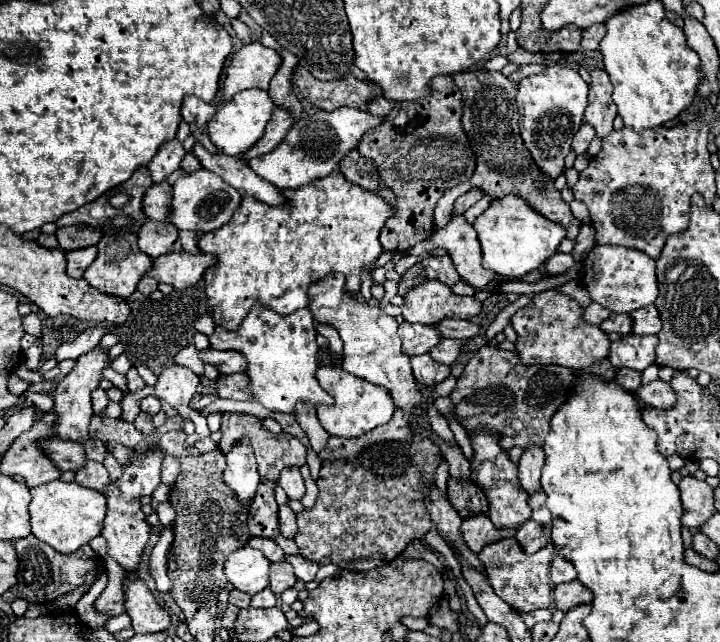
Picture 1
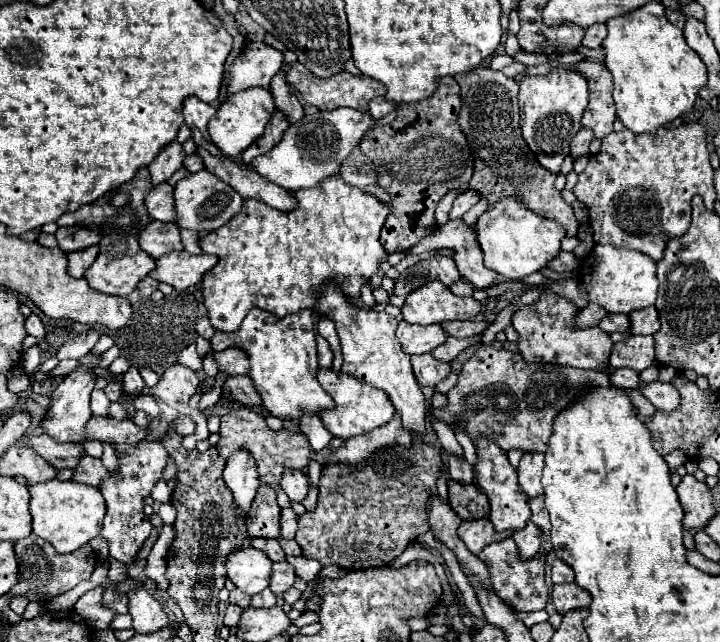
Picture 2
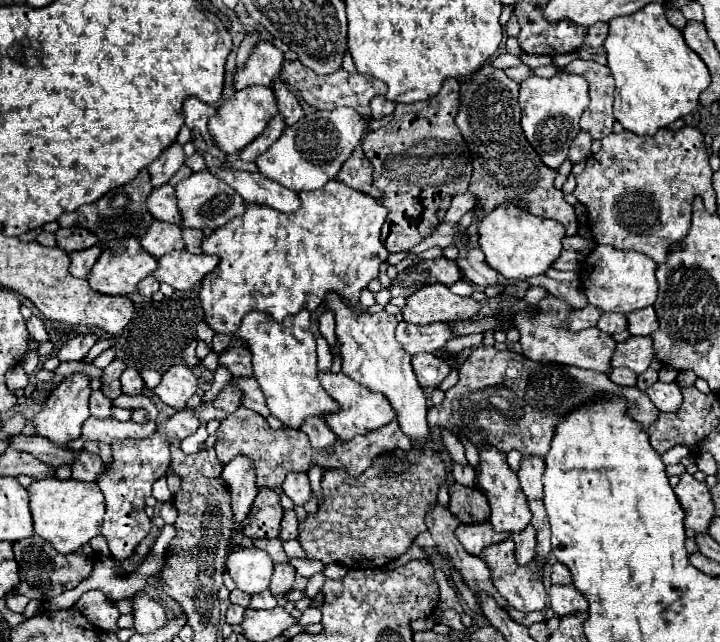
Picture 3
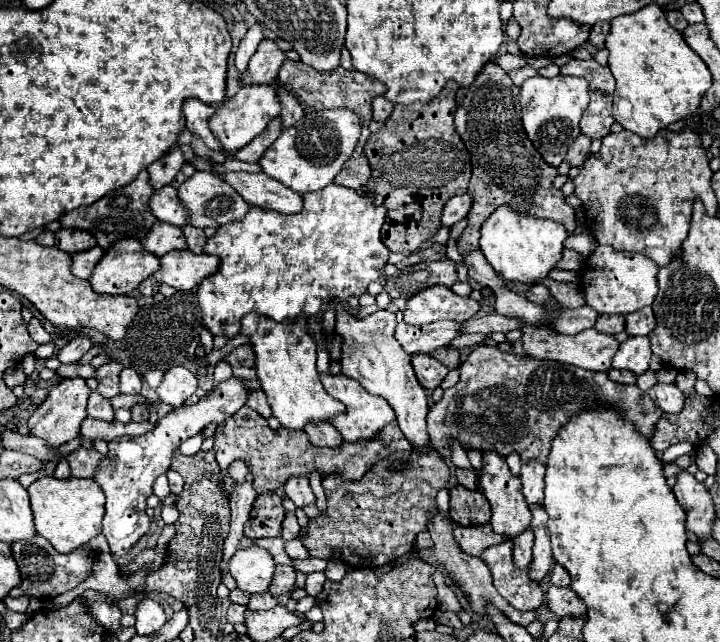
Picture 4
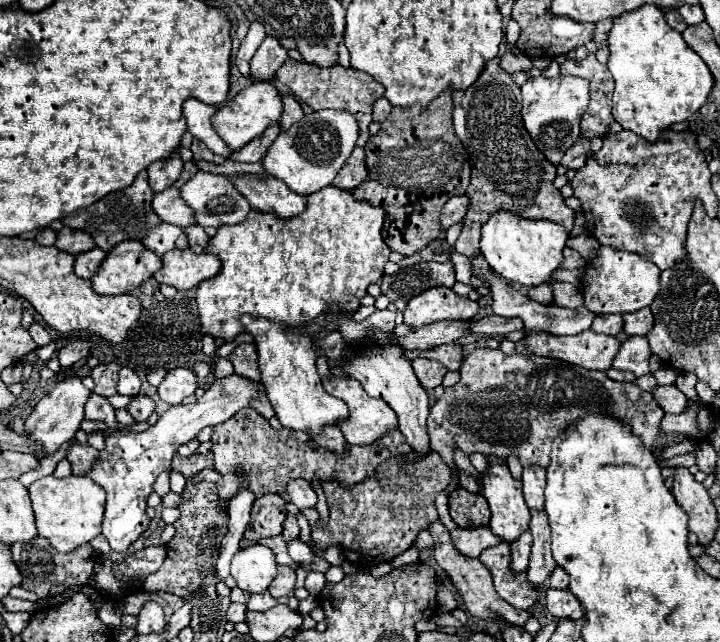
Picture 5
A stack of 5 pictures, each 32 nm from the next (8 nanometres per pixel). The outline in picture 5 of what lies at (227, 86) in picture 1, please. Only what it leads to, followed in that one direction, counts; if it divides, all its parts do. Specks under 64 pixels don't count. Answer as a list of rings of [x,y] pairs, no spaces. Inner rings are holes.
[[[264,38],[260,48],[250,60],[250,76],[254,80],[272,80],[276,70],[288,60],[288,52],[278,44],[276,38]]]

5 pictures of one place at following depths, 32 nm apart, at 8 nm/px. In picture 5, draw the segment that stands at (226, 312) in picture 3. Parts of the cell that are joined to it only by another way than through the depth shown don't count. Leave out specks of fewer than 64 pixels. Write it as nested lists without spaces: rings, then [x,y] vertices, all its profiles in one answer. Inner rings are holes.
[[[330,184],[324,188],[324,192],[306,196],[306,210],[300,216],[292,216],[282,222],[276,214],[250,210],[244,222],[220,226],[218,232],[210,238],[206,252],[216,254],[222,260],[222,268],[216,276],[204,280],[196,288],[202,334],[230,342],[244,332],[244,326],[240,322],[242,314],[252,314],[254,318],[266,318],[288,326],[302,326],[304,322],[318,318],[330,308],[330,304],[342,312],[354,314],[360,308],[360,298],[366,296],[366,288],[380,280],[384,274],[384,264],[388,262],[390,248],[380,234],[384,214],[384,208],[356,200],[352,190],[342,190]]]

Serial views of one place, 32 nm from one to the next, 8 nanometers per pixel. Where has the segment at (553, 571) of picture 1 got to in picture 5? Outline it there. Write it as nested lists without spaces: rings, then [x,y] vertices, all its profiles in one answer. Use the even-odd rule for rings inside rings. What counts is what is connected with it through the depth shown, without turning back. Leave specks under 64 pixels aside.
[[[560,566],[554,568],[554,572],[550,576],[550,586],[552,588],[568,588],[568,574]]]

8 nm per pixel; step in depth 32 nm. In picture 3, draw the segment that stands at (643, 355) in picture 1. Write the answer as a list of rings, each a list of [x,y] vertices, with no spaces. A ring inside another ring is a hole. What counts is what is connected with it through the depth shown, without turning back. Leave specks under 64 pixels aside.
[[[630,336],[624,342],[616,344],[614,356],[610,360],[612,368],[630,368],[636,374],[642,374],[654,358],[652,338],[650,336]]]

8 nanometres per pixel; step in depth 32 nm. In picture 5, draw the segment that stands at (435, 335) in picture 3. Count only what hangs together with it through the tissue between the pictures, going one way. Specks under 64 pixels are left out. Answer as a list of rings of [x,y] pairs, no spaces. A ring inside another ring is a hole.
[[[444,320],[436,324],[428,324],[424,328],[410,328],[406,324],[398,324],[394,328],[394,334],[398,336],[398,344],[404,350],[428,350],[442,344],[452,344],[454,340],[468,336],[468,320]]]

